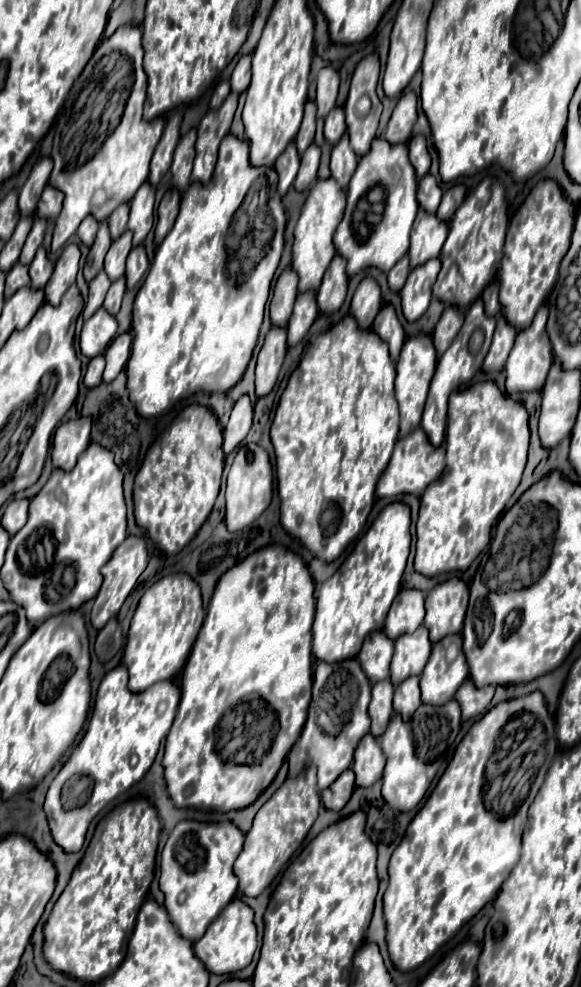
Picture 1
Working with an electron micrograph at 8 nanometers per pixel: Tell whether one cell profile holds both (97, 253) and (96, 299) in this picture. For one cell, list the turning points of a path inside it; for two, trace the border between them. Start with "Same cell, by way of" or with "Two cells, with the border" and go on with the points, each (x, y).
Two cells, with the border (89, 284), (103, 270)

